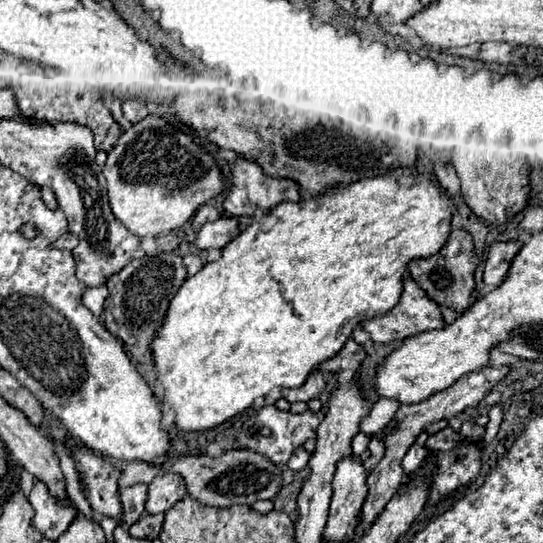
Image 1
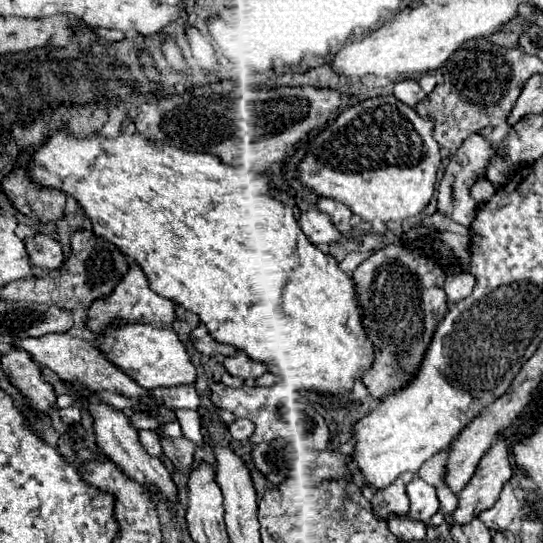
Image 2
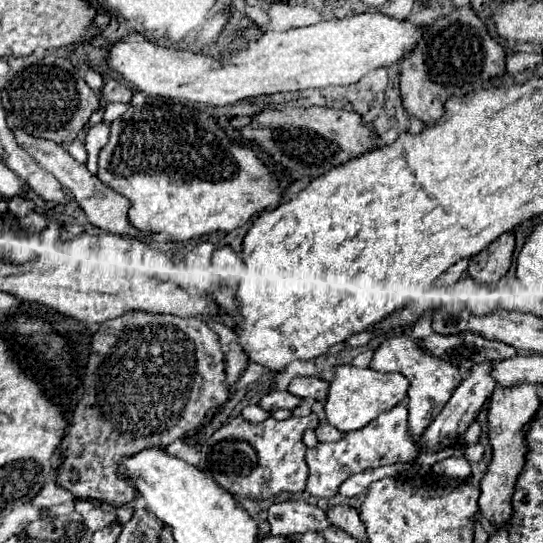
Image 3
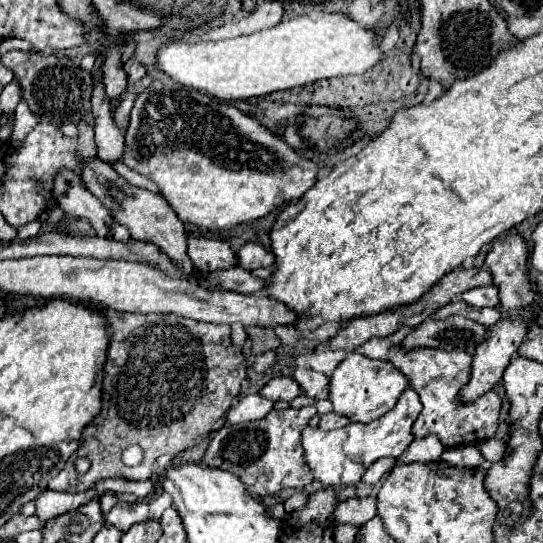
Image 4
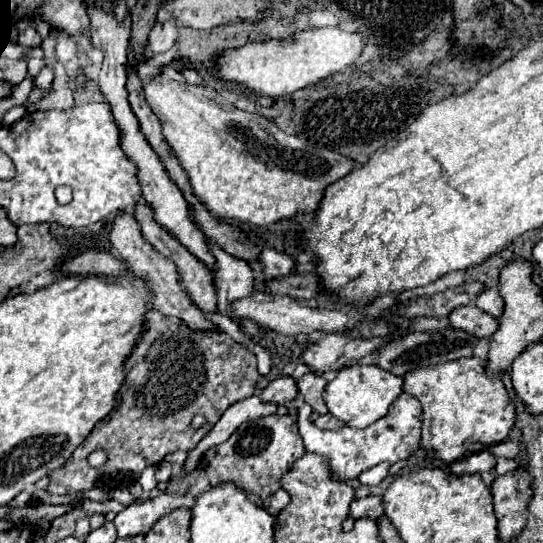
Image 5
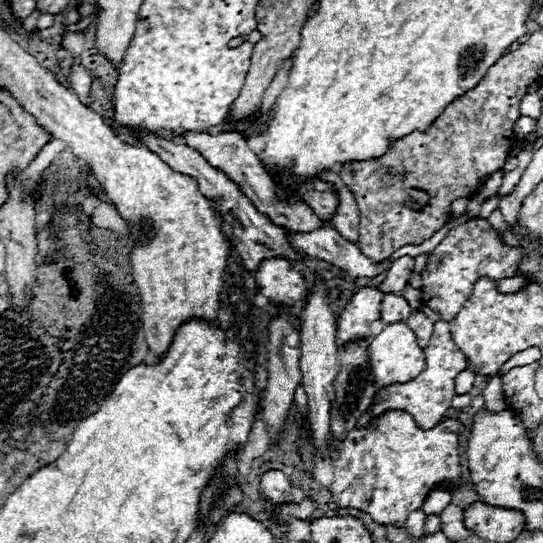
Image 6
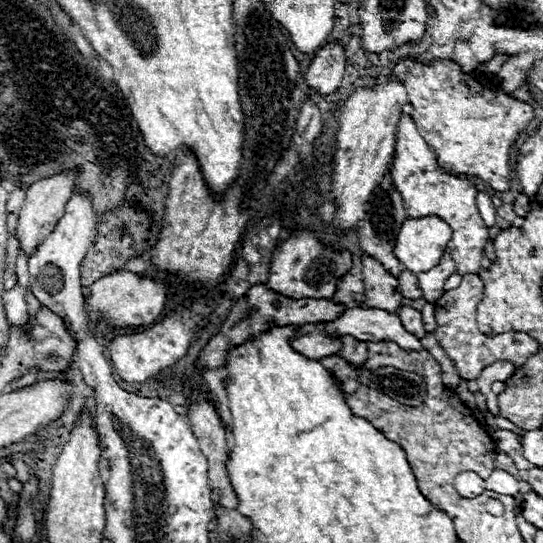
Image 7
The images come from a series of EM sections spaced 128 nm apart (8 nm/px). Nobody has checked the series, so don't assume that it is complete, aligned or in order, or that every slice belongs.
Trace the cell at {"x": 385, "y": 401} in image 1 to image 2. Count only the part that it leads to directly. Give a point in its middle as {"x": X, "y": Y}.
{"x": 183, "y": 397}

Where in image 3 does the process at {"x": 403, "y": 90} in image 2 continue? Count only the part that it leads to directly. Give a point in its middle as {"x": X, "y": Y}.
{"x": 114, "y": 92}

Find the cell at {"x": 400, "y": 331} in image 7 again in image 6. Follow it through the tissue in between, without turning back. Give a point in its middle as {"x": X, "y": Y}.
{"x": 328, "y": 244}

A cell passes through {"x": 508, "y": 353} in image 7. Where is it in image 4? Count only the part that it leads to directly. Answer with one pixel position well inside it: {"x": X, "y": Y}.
{"x": 267, "y": 454}

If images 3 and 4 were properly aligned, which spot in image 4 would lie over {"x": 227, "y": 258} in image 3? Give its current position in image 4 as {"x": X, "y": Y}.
{"x": 244, "y": 247}

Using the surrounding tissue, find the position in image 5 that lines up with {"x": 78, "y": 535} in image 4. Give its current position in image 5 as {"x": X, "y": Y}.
{"x": 77, "y": 526}

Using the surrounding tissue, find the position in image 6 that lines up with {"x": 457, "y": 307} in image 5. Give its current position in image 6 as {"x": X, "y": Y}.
{"x": 290, "y": 449}

